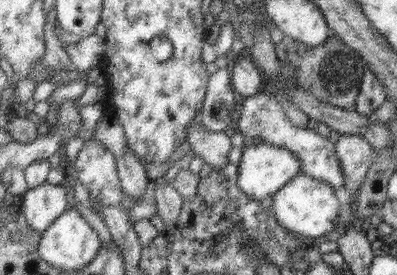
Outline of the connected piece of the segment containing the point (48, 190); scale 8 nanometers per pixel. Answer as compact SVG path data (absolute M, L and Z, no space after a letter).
M47 182L28 188L23 194L22 210L31 231L43 233L65 212L67 194L60 184Z

